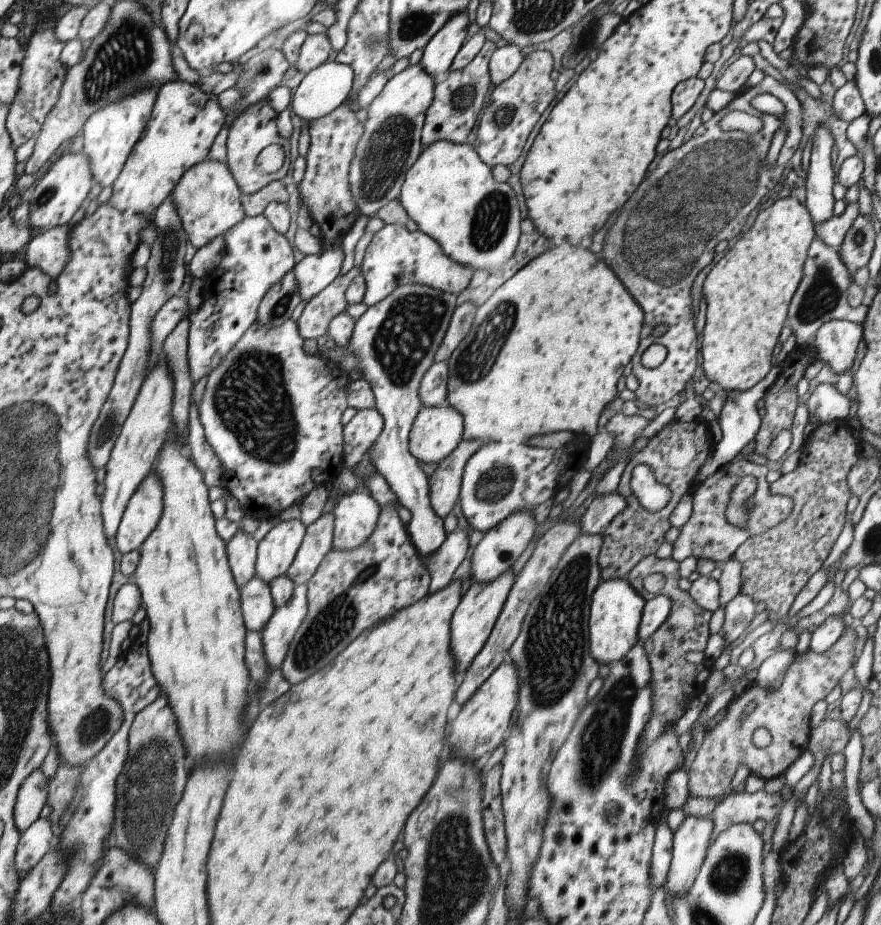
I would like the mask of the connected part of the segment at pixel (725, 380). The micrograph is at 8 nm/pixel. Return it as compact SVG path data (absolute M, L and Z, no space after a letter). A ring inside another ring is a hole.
M774 197L770 206L758 212L752 226L730 243L705 276L700 292L705 300L701 370L707 380L719 384L725 393L749 390L769 372L771 352L786 322L791 297L801 280L807 248L815 238L813 225L808 210L795 197Z

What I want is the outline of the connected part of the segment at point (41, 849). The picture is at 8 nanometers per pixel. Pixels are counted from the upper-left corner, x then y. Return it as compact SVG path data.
M37 817L23 832L20 832L15 849L13 868L17 872L27 872L47 849L53 845L55 836L51 830L51 824L45 818Z

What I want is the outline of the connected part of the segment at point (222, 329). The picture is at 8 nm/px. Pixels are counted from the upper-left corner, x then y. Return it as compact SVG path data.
M262 213L243 216L243 220L229 228L222 239L223 258L204 282L209 294L201 300L195 312L188 313L185 356L189 378L193 384L207 376L213 368L217 368L223 356L255 321L256 310L265 292L292 270L295 264L289 242L284 235L277 234L269 226Z

